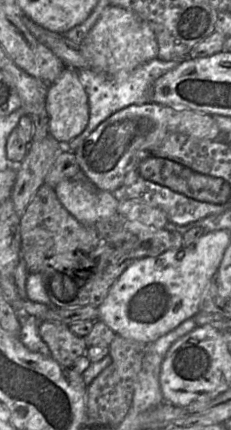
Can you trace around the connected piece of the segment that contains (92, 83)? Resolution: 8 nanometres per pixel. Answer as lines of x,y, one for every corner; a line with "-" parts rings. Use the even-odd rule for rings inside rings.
154,58
130,71
120,71
114,75
107,75
93,71
91,69
76,69
79,80
87,93
89,104
89,121
78,136
63,144
63,150
74,152
83,143
83,141
98,127
100,123
110,117
117,111
120,111
130,105
143,105
151,102
151,92
154,82
176,68
180,61
163,61

